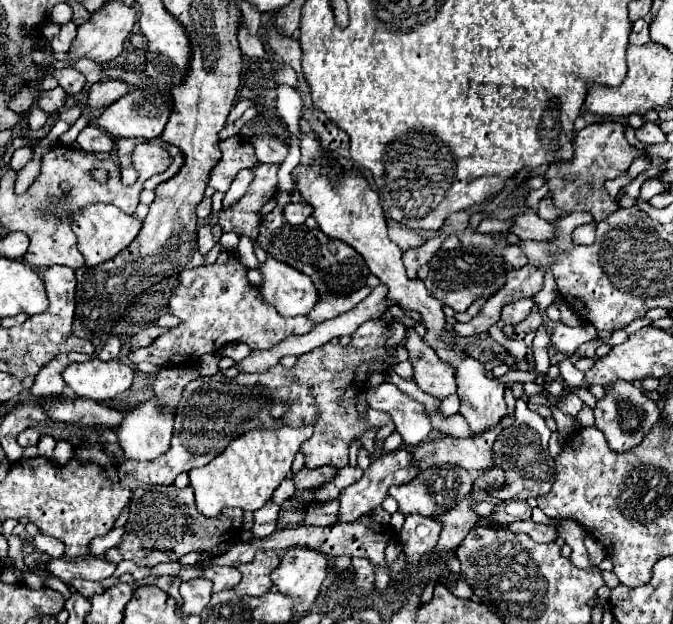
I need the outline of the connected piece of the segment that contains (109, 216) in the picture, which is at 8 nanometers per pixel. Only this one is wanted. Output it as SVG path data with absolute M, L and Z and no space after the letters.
M90 204L84 210L78 210L72 218L72 230L78 238L78 250L82 252L88 266L98 266L128 248L140 228L142 222L136 216L120 212L120 208L116 208L114 204Z

